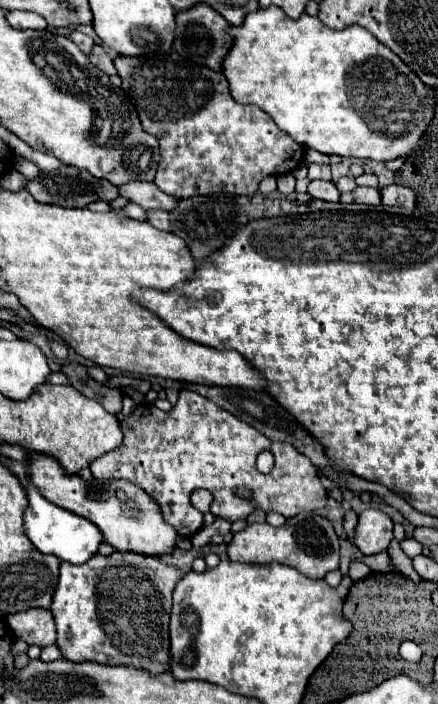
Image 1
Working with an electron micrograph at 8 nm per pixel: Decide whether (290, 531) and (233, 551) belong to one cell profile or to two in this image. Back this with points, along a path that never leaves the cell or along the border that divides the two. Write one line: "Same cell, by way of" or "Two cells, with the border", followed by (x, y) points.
Same cell, by way of (281, 539), (271, 539), (250, 551)

